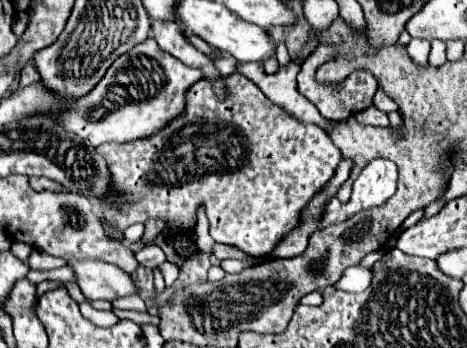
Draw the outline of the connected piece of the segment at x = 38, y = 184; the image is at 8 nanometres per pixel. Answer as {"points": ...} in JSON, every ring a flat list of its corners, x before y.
{"points":[[30,178,30,186,36,192,42,192,42,190,64,190,62,186,58,186,56,182,50,182,48,178]]}

